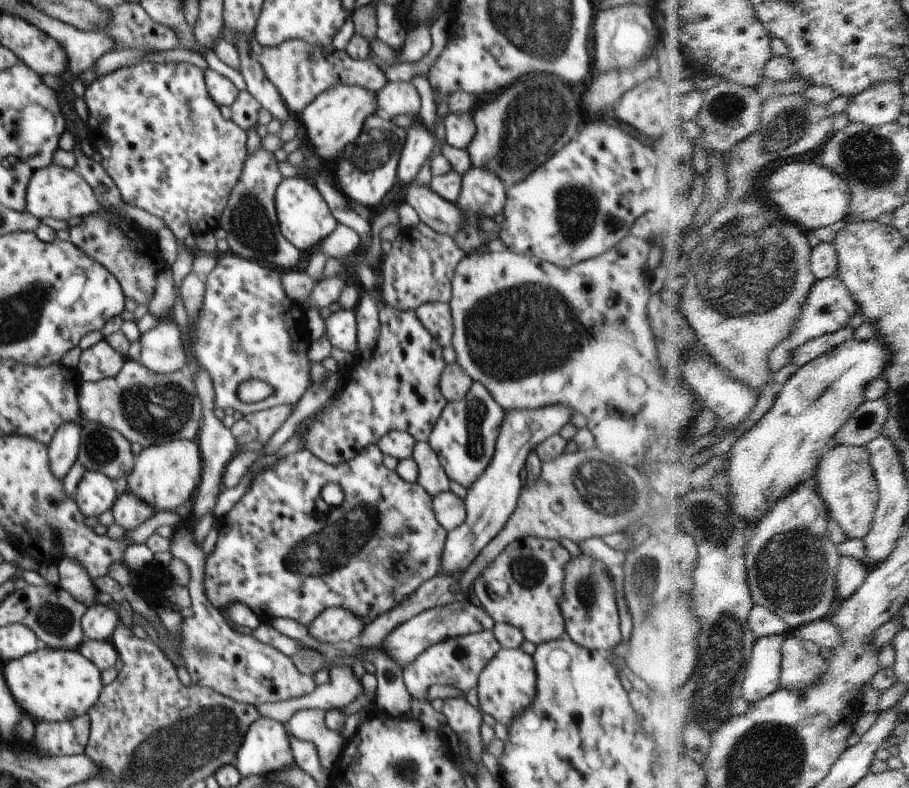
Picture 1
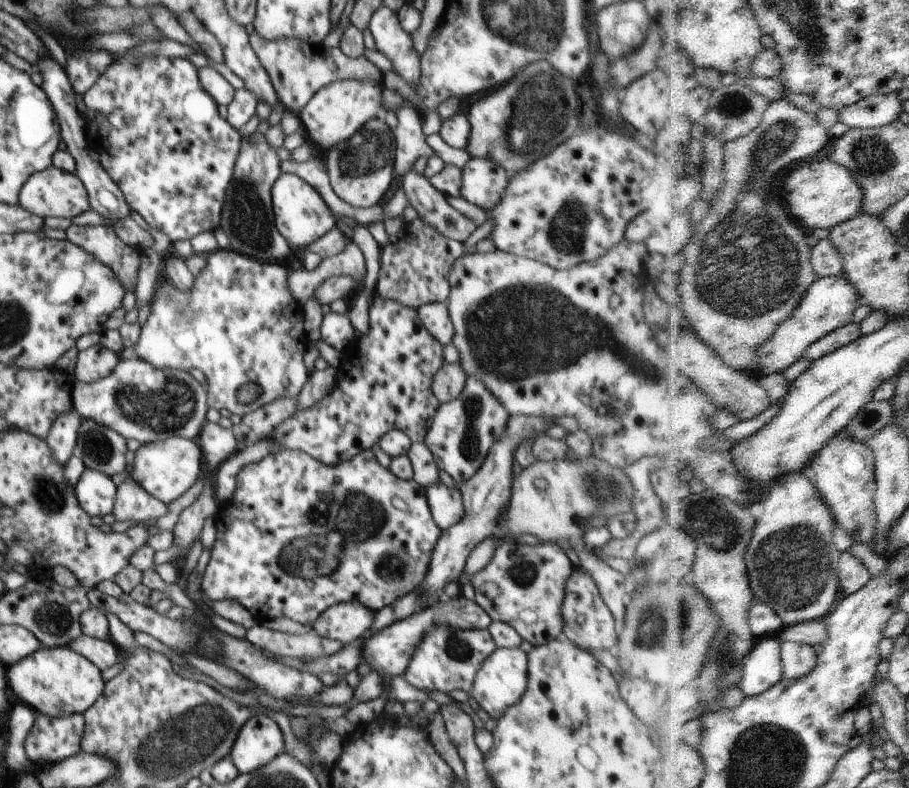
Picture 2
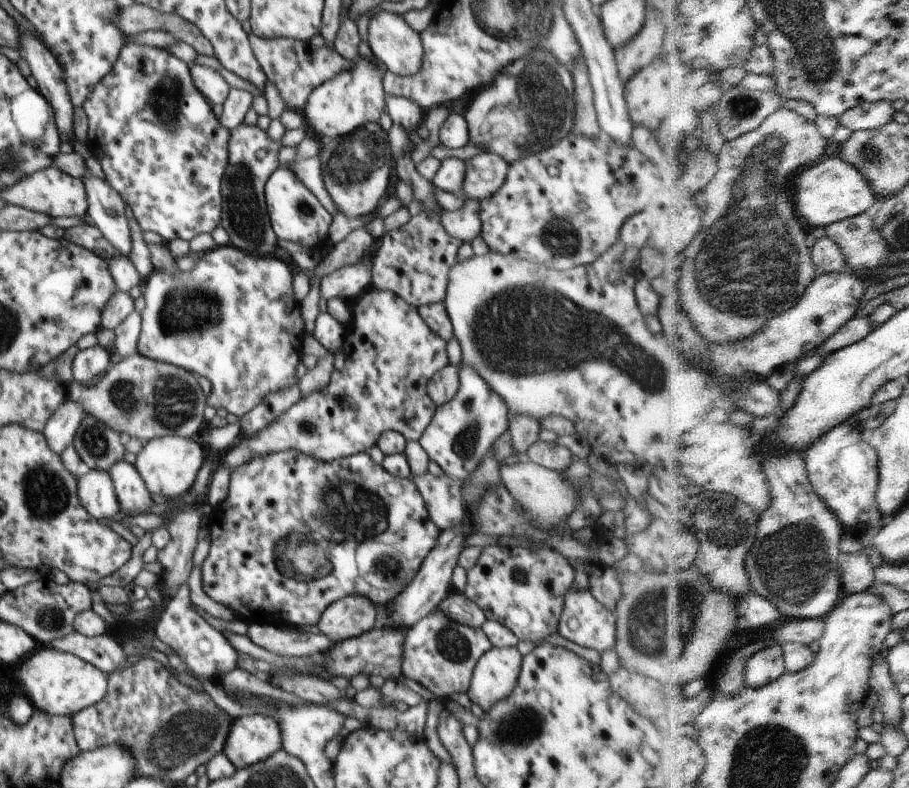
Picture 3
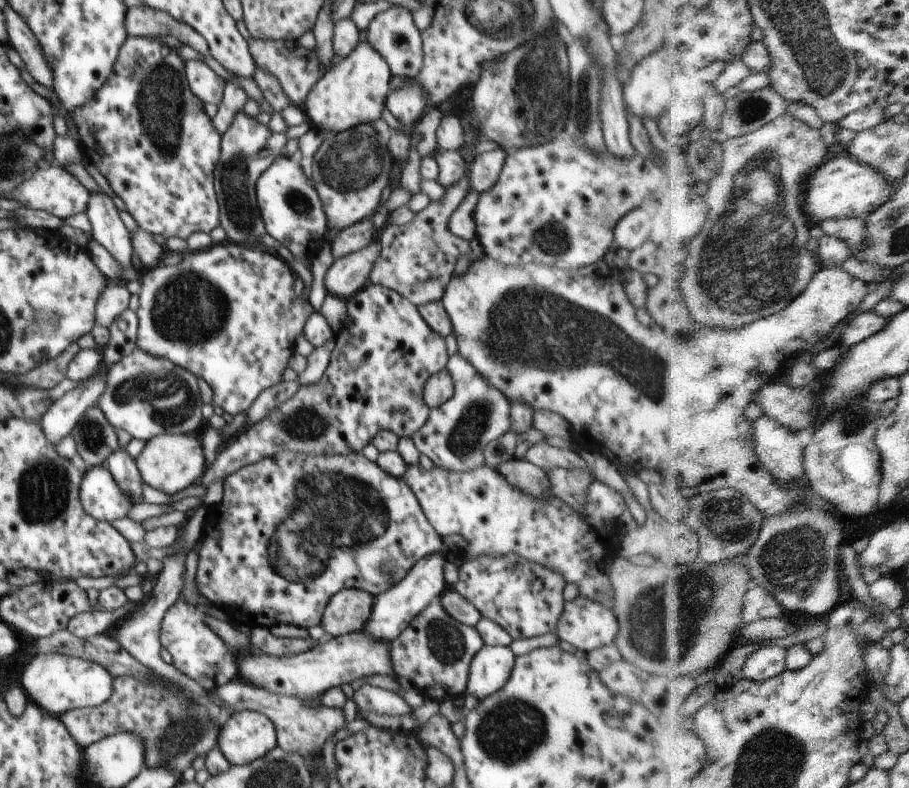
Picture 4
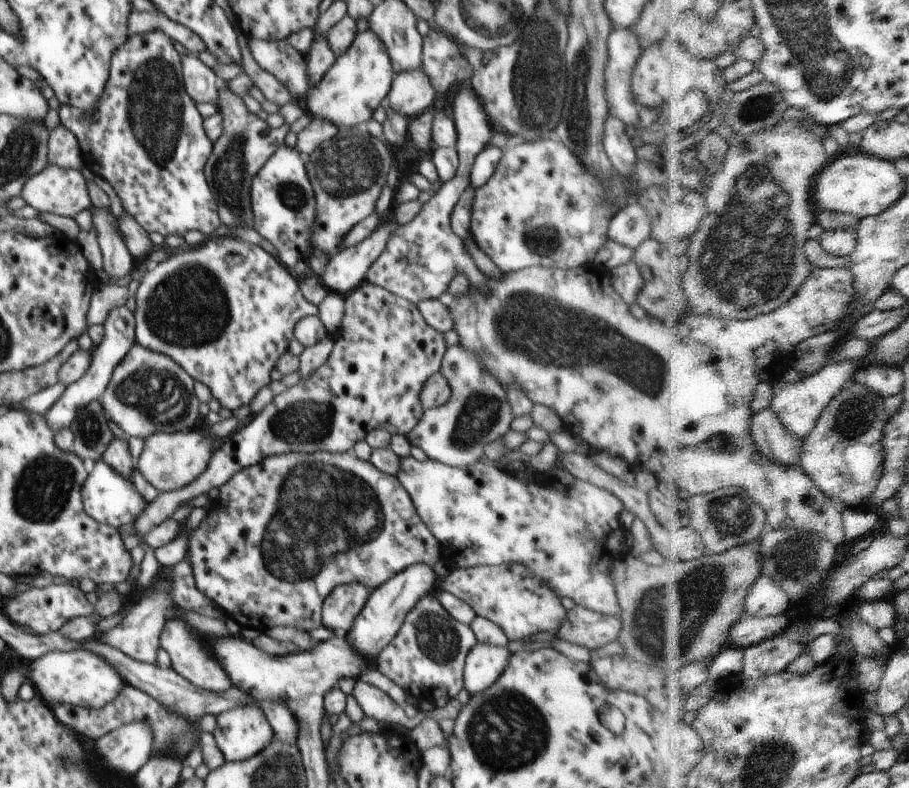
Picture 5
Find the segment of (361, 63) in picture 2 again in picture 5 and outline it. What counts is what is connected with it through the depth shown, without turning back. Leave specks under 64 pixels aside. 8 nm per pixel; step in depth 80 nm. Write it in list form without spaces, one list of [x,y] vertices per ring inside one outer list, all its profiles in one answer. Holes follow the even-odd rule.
[[[253,37],[248,38],[248,47],[254,62],[256,62],[260,68],[270,72],[277,80],[280,80],[288,92],[292,92],[292,97],[302,98],[309,92],[308,88],[308,74],[306,74],[306,55],[302,54],[285,40],[266,41],[256,39]]]

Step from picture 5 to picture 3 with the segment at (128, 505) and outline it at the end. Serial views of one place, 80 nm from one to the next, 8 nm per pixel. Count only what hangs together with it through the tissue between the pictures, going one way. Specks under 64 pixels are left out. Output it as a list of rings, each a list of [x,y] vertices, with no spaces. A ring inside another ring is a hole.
[[[91,469],[77,480],[78,501],[95,520],[113,518],[120,513],[118,496],[107,471]]]

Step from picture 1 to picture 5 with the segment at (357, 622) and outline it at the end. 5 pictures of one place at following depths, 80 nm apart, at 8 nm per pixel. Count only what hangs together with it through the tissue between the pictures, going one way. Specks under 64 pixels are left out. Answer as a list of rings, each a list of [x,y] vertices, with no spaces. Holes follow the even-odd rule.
[[[360,582],[336,586],[322,606],[321,622],[327,629],[344,633],[354,624],[356,616],[362,612],[370,591]]]

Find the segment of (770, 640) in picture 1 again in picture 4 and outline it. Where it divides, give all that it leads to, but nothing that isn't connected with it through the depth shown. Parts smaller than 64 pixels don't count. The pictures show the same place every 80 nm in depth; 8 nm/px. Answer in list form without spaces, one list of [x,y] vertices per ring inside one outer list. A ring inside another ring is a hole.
[[[762,646],[750,654],[743,668],[744,678],[753,682],[765,682],[777,678],[789,669],[790,648]]]

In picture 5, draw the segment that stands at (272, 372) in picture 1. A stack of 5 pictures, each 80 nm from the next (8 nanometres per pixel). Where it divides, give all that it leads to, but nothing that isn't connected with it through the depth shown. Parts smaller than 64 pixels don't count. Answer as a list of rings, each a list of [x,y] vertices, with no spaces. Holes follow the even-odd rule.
[[[208,236],[200,246],[185,247],[169,252],[169,257],[158,264],[150,265],[148,272],[142,278],[140,286],[136,292],[136,308],[133,312],[135,318],[135,340],[139,346],[158,352],[172,358],[188,376],[192,376],[194,381],[200,381],[212,392],[212,397],[216,398],[221,407],[227,410],[236,411],[240,406],[250,404],[257,396],[257,393],[266,388],[272,381],[270,372],[275,370],[276,362],[282,354],[286,354],[290,342],[294,339],[294,326],[298,320],[306,316],[319,316],[319,309],[305,300],[300,293],[298,284],[299,278],[288,270],[277,258],[265,252],[259,245],[242,242],[236,238]]]

